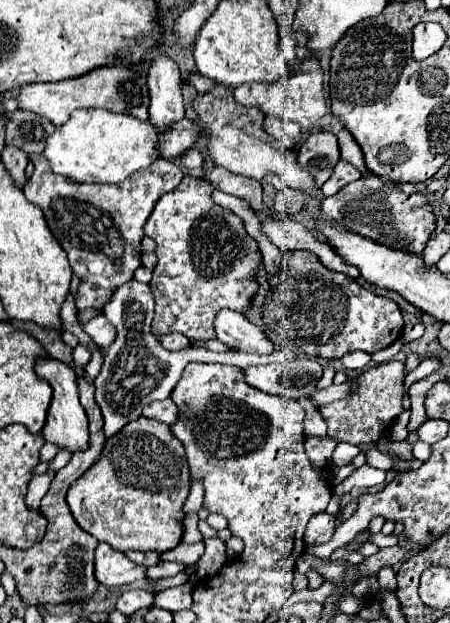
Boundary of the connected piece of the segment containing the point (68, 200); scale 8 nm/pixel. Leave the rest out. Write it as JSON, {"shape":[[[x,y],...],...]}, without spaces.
{"shape":[[[30,155],[30,161],[36,165],[36,169],[24,185],[24,195],[42,209],[50,231],[68,253],[74,275],[82,279],[76,305],[78,309],[102,309],[114,287],[130,281],[134,271],[140,267],[140,241],[144,237],[142,227],[156,201],[164,193],[174,191],[184,173],[174,161],[158,157],[150,167],[136,171],[120,185],[88,185],[52,173],[44,155]]]}

